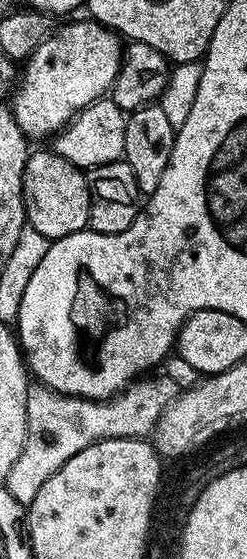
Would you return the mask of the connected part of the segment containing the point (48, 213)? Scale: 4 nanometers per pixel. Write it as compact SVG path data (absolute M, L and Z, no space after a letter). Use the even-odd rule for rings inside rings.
M52 150L46 152L31 151L24 166L22 179L22 197L26 203L26 222L29 227L40 230L51 242L64 238L68 234L83 231L90 223L90 187L86 181L87 173L72 162L60 158Z

